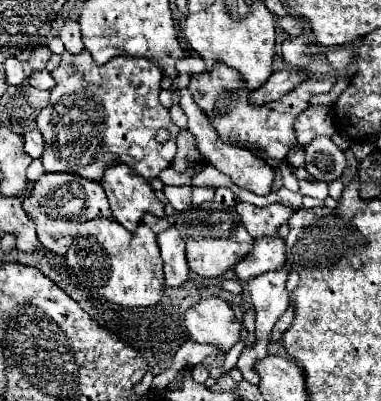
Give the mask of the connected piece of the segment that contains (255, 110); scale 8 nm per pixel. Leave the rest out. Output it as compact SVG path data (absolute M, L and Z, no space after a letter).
M216 63L212 71L204 71L200 75L192 75L188 91L192 93L196 105L206 113L212 127L216 129L218 137L228 145L238 145L246 149L262 151L270 159L284 161L288 151L296 147L296 131L294 123L302 111L310 107L310 99L320 93L328 93L336 83L336 77L326 79L308 79L306 83L300 83L296 89L286 93L284 97L266 103L266 105L254 105L250 101L250 89L244 85L240 71L232 69L224 63Z

